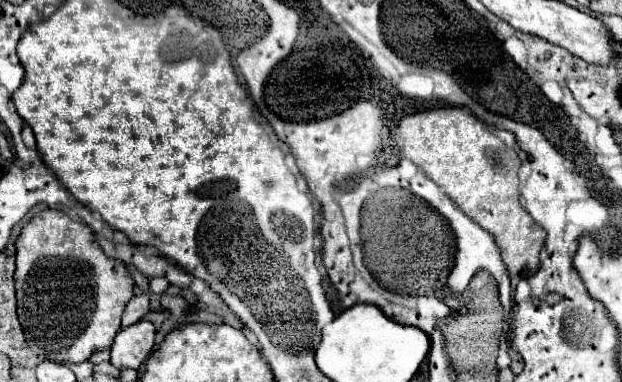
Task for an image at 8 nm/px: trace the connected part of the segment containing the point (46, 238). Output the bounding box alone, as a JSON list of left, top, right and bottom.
[17,210,133,364]

